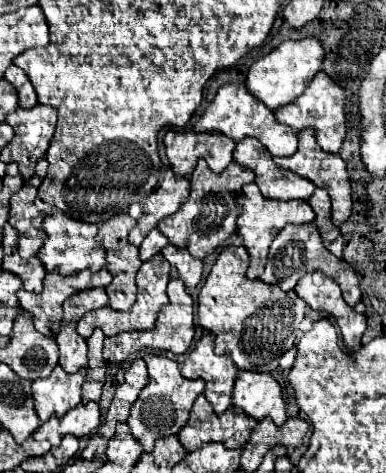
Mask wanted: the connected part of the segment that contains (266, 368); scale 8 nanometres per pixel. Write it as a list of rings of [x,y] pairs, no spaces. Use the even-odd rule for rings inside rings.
[[[225,247],[219,253],[219,257],[217,257],[211,273],[207,275],[207,281],[197,297],[197,301],[199,301],[197,303],[197,323],[199,323],[199,327],[203,327],[215,335],[215,353],[229,355],[237,369],[255,371],[255,373],[273,373],[279,367],[279,357],[285,351],[293,349],[295,333],[297,333],[299,323],[303,321],[307,305],[303,305],[303,301],[299,301],[295,291],[283,293],[279,287],[263,285],[263,281],[257,281],[257,279],[247,281],[247,277],[245,277],[247,265],[249,265],[247,249]]]

